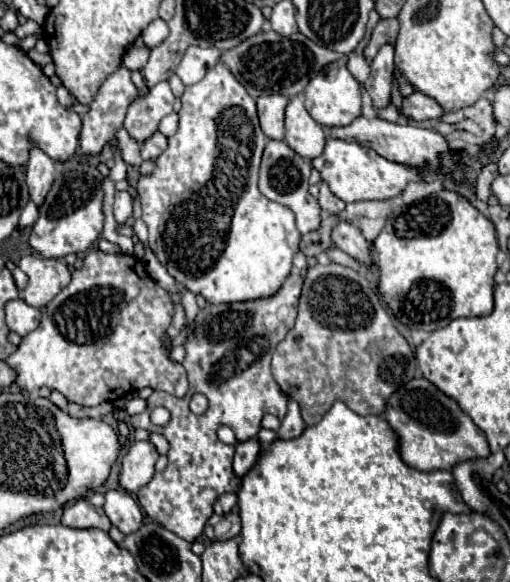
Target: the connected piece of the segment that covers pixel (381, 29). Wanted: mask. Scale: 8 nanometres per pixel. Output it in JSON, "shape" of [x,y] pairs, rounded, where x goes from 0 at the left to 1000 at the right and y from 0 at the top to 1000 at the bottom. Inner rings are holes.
{"shape":[[[769,29],[769,33],[745,33],[737,40],[737,46],[729,50],[729,60],[725,60],[722,77],[714,81],[718,105],[729,105],[749,77],[757,77],[757,74],[773,77],[776,60],[780,60],[780,33],[776,29]]]}

